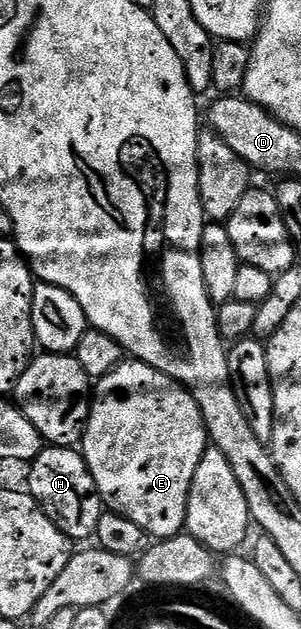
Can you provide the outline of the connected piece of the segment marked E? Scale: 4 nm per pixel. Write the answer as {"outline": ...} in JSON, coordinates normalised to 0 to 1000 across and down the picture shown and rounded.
{"outline":[[[415,569],[316,610],[306,650],[279,677],[279,731],[326,771],[349,808],[432,822],[445,835],[472,835],[508,859],[575,857],[615,843],[645,746],[658,746],[658,733],[671,733],[671,720],[694,707],[691,684],[638,623],[472,572]]]}

